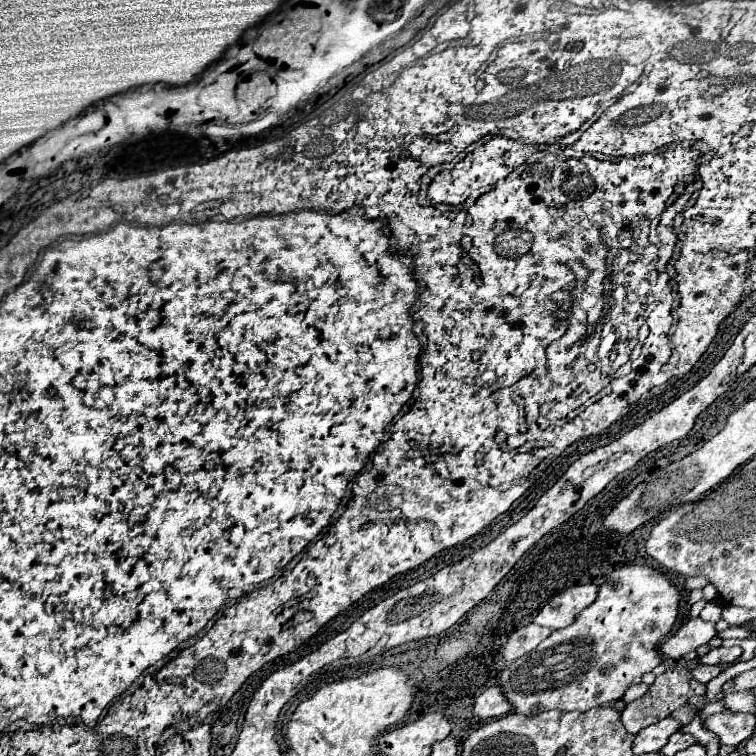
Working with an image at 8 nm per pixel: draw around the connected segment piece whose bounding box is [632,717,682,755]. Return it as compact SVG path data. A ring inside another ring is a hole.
M670 717L658 721L658 723L650 725L650 727L644 727L644 729L636 735L636 739L634 739L634 743L632 743L632 751L634 751L636 755L660 751L660 749L666 745L668 737L670 737L672 733L676 733L680 727L682 727L682 723L676 721L676 719L670 719Z

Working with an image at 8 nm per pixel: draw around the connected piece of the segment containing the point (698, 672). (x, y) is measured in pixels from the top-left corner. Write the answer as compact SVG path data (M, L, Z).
M696 665L690 673L692 673L692 677L694 677L696 681L700 681L700 683L708 683L708 681L714 679L720 671L722 671L722 669L720 669L718 665Z

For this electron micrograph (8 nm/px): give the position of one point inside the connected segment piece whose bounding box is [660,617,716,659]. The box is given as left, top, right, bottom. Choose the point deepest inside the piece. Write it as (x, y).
(696, 632)

